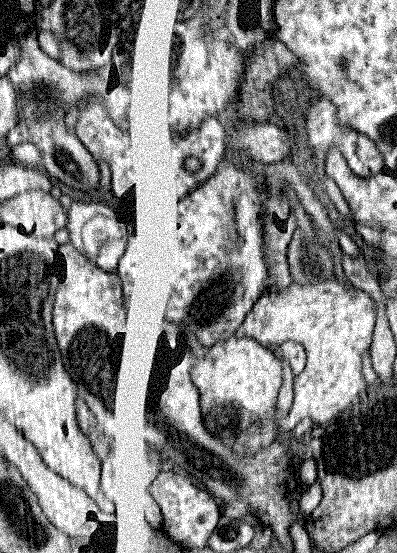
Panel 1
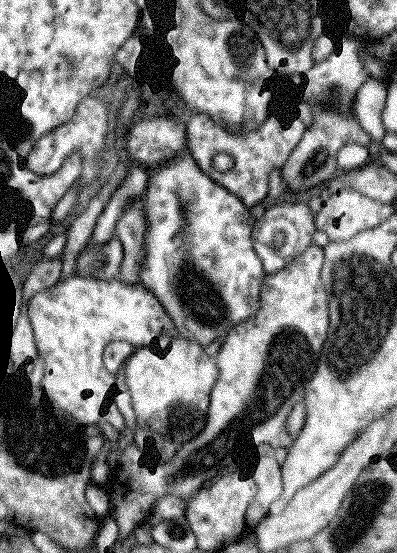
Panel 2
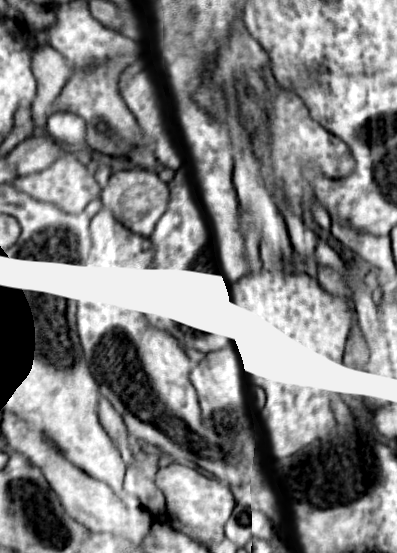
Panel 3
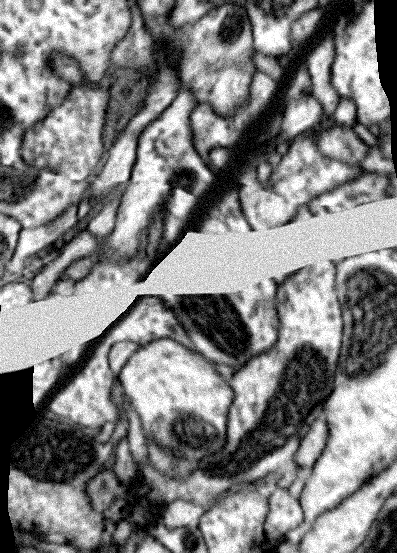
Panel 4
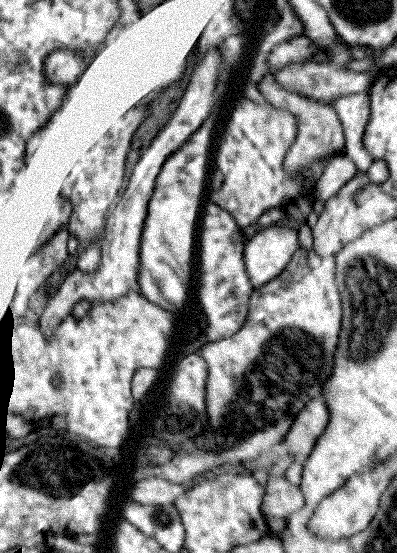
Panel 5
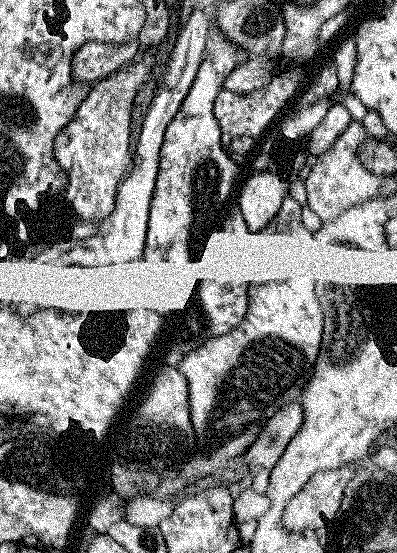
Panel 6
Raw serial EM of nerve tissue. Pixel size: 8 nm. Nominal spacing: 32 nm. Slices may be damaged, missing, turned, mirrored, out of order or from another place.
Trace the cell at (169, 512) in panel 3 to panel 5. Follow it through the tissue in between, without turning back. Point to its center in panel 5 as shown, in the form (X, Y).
(221, 514)

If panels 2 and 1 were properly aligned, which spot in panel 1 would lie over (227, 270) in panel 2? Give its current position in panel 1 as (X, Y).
(188, 272)

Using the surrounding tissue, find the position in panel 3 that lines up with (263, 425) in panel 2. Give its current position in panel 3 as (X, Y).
(143, 422)

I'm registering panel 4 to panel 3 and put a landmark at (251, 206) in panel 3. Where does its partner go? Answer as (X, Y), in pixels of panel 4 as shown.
(155, 189)

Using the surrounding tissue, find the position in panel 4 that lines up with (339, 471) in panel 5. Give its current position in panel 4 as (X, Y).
(338, 490)

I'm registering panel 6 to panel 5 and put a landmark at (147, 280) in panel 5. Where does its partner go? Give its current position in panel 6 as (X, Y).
(153, 249)

